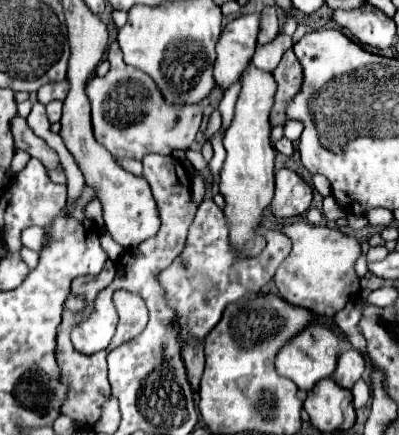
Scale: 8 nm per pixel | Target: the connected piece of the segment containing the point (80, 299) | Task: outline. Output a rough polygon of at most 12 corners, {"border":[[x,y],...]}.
{"border":[[68,293],[64,309],[82,313],[86,307],[84,295]]}

